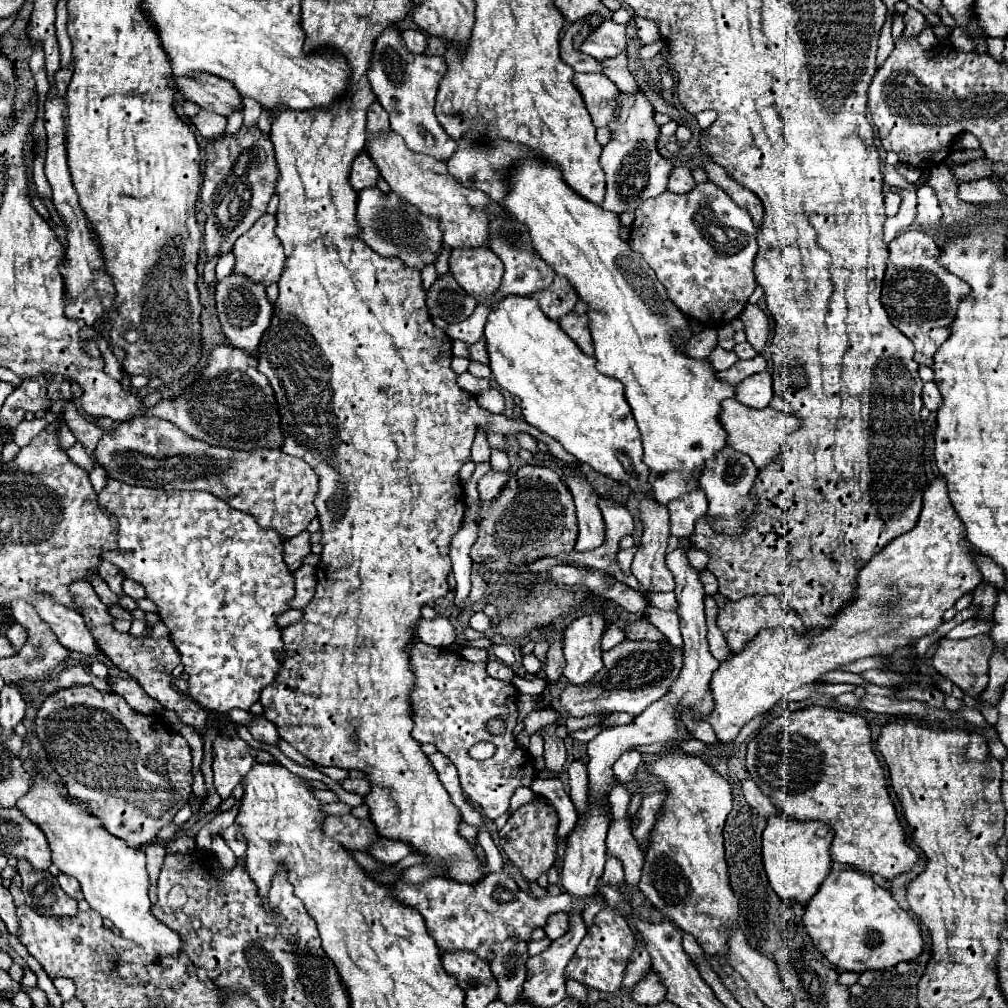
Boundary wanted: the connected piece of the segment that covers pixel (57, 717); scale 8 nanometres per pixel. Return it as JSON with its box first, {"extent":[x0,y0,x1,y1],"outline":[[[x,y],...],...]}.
{"extent":[34,685,192,849],"outline":[[[92,685],[60,689],[46,697],[34,723],[48,761],[60,775],[70,799],[84,805],[112,835],[124,839],[130,847],[140,849],[152,843],[158,831],[172,823],[174,815],[192,799],[192,749],[188,741],[162,721],[134,711],[116,693],[104,693]]]}

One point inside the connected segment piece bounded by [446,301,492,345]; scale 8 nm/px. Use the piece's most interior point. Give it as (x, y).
(470, 330)

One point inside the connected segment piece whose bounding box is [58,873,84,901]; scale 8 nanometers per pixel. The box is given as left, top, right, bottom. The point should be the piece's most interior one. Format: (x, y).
(69, 884)

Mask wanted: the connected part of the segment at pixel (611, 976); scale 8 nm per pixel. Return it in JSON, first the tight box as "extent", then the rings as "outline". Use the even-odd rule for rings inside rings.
{"extent":[566,911,636,993],"outline":[[[602,911],[596,915],[594,925],[588,929],[586,937],[580,941],[574,957],[570,959],[566,967],[566,977],[576,979],[588,987],[594,987],[598,991],[614,993],[620,989],[620,981],[624,979],[626,965],[630,961],[630,955],[634,953],[636,939],[632,929],[626,925],[626,921],[612,911]]]}

